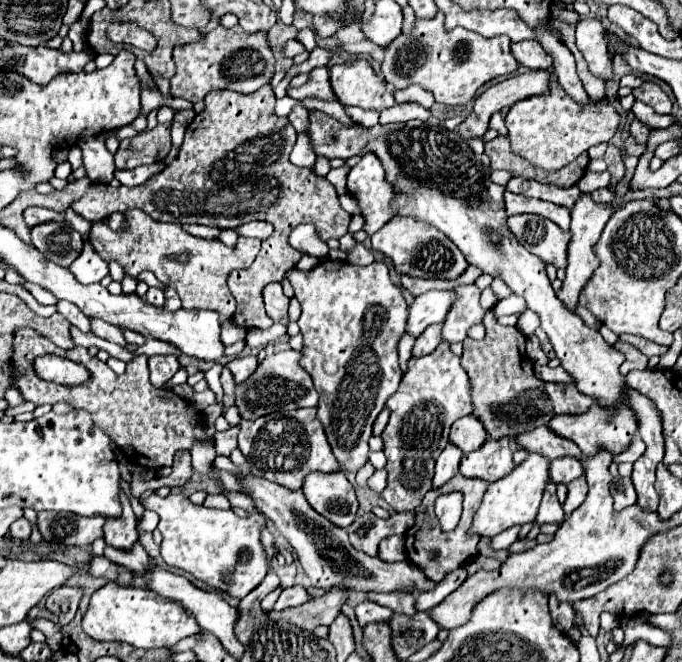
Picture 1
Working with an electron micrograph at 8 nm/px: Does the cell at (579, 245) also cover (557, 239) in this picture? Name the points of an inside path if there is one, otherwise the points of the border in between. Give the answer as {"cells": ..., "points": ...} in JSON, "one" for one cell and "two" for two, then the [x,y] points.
{"cells":"two","points":[[565,269],[567,266],[567,251],[571,240],[570,231]]}

